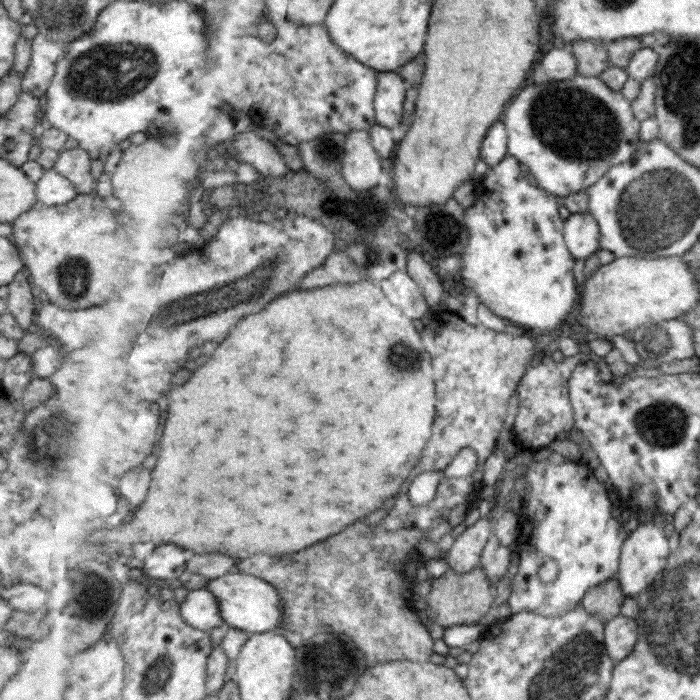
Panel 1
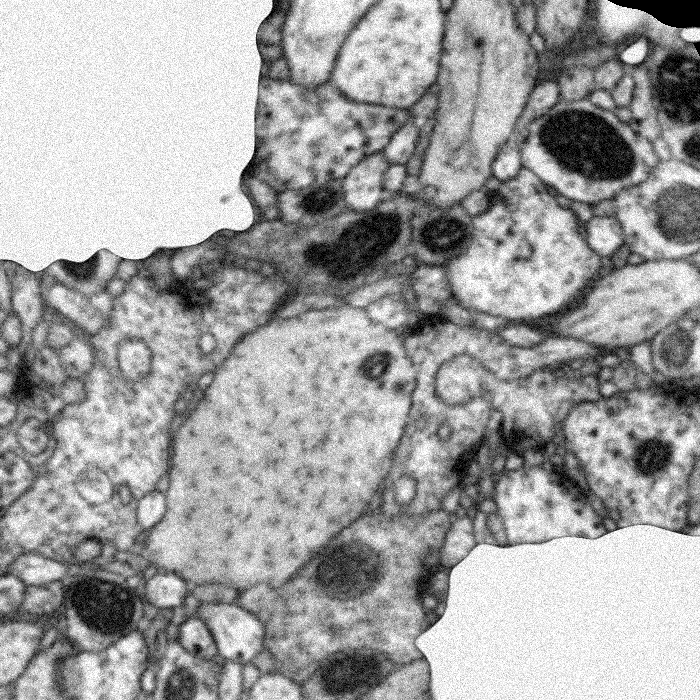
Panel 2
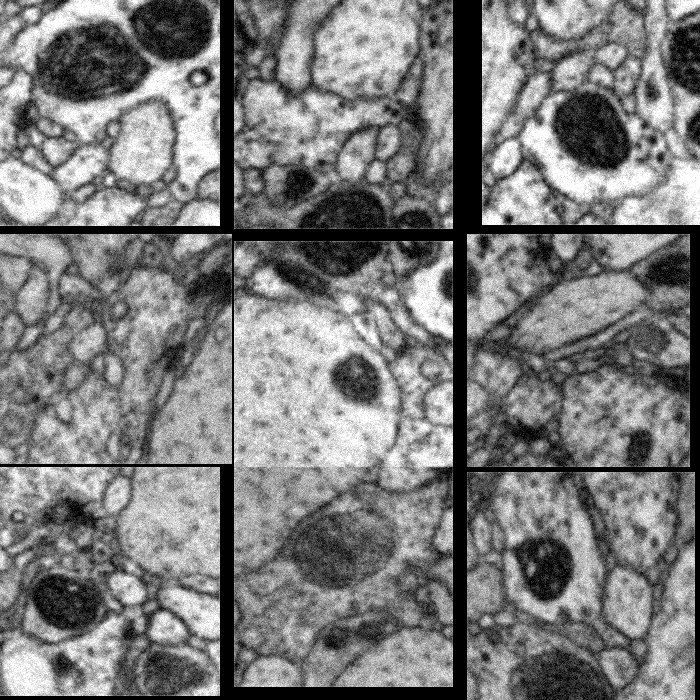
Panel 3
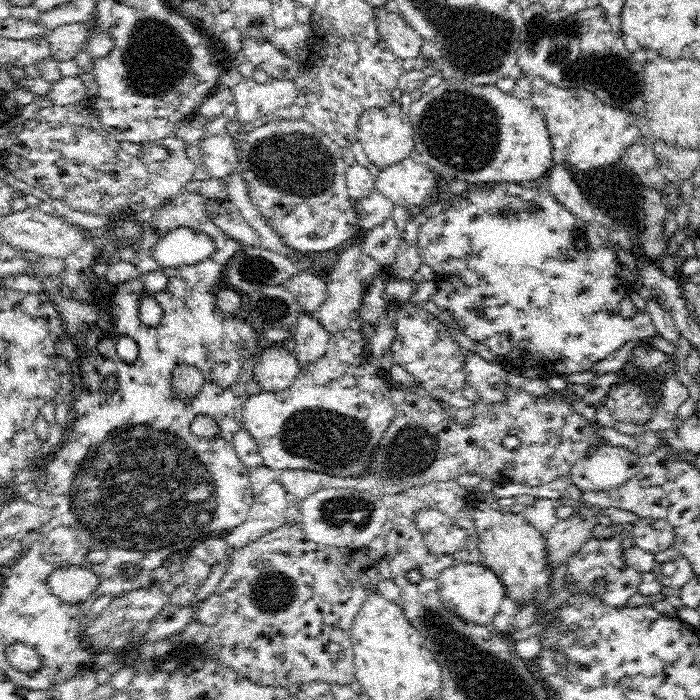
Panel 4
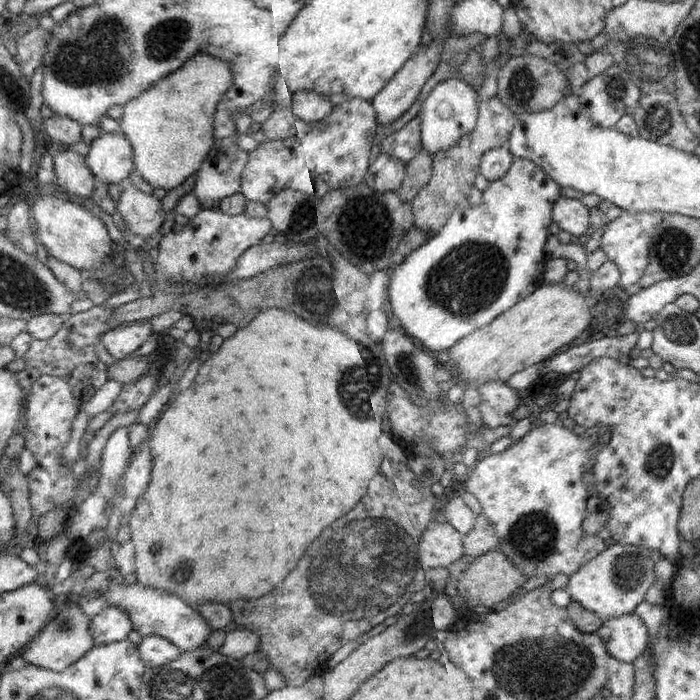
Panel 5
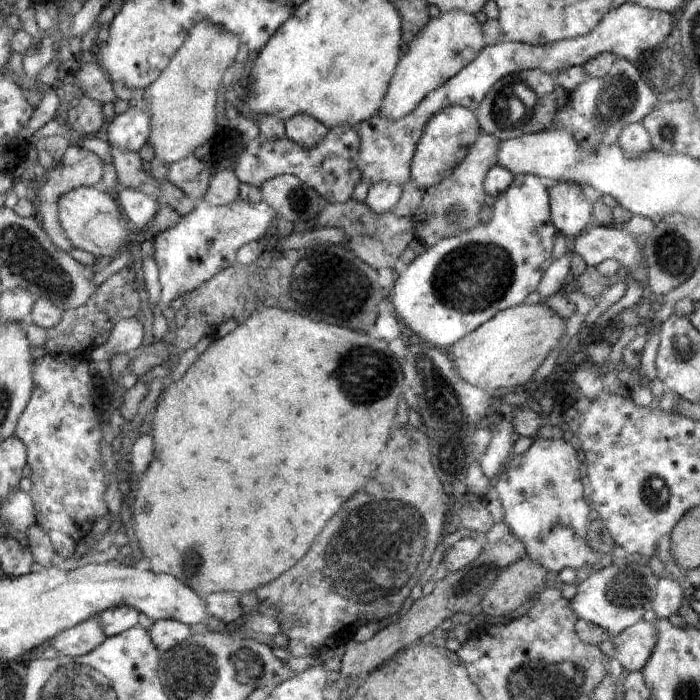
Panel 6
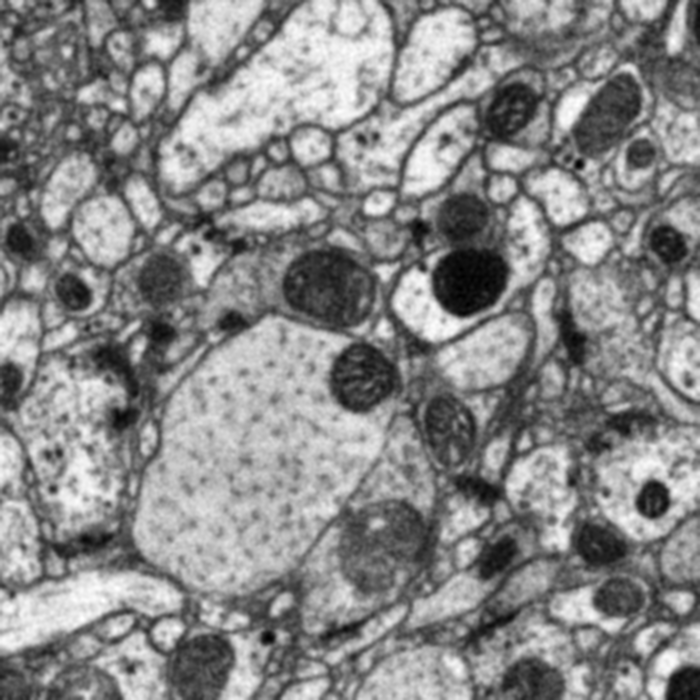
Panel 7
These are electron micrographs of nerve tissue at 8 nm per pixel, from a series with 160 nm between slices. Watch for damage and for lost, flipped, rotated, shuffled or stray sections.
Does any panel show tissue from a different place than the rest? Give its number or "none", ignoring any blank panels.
4

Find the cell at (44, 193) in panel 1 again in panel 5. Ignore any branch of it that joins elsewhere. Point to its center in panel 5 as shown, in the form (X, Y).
(113, 158)

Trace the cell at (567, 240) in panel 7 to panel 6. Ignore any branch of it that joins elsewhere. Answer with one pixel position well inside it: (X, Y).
(600, 243)

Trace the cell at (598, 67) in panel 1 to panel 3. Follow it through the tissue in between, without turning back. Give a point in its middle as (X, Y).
(569, 74)

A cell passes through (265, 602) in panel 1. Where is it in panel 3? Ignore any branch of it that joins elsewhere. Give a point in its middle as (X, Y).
(209, 616)

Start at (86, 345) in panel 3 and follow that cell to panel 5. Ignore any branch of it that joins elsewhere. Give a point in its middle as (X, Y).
(122, 341)

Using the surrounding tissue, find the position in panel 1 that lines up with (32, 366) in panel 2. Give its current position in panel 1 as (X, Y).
(13, 363)

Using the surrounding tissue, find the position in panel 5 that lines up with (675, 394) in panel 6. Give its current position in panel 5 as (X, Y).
(677, 373)

